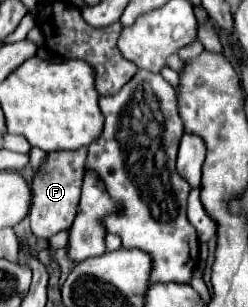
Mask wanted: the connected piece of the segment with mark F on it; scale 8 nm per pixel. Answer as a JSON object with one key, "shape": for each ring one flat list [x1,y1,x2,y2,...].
{"shape":[[77,148,71,152,49,152,43,168,35,174,33,182,33,204,31,204,31,232,37,238,51,238,53,234,67,230,77,214,83,172,85,172,87,148]]}

